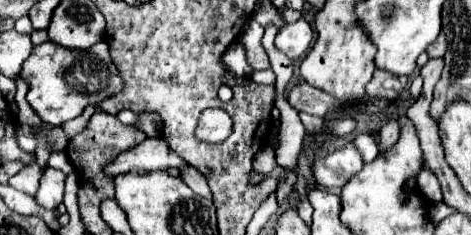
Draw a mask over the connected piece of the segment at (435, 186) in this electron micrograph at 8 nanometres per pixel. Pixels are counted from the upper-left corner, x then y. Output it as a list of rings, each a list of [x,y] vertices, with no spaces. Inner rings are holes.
[[[423,169],[419,175],[417,175],[417,187],[419,191],[431,199],[431,203],[441,203],[443,201],[443,193],[441,193],[441,185],[439,185],[439,179],[437,175],[431,171],[431,169]]]

